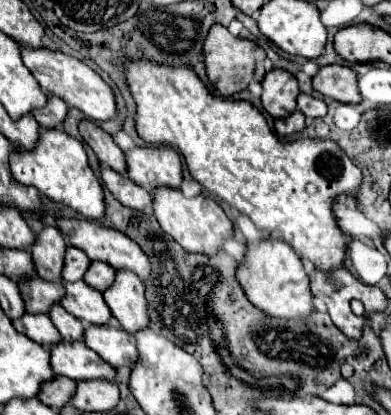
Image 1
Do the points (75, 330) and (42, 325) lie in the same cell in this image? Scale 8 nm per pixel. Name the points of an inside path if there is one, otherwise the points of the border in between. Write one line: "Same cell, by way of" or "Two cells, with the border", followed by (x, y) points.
Two cells, with the border (49, 315), (50, 320), (52, 320), (54, 326), (56, 326), (56, 328), (58, 329), (58, 332), (60, 332), (63, 341)

